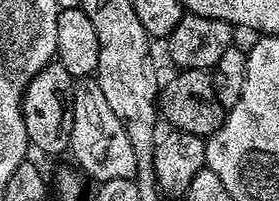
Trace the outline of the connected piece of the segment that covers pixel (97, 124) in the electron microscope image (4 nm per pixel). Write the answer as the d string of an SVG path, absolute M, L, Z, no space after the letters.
M83 76L78 77L73 83L72 90L72 128L71 142L69 143L70 155L74 156L80 171L89 179L96 180L96 183L102 184L105 181L115 178L134 179L137 163L132 149L127 131L116 114L112 111L102 89L99 86L96 77Z

